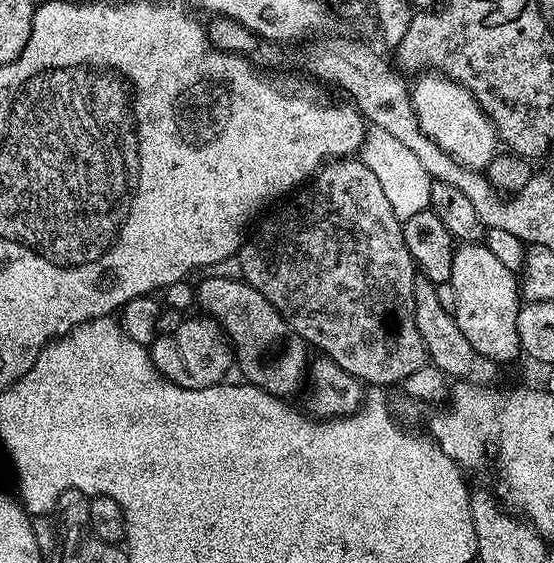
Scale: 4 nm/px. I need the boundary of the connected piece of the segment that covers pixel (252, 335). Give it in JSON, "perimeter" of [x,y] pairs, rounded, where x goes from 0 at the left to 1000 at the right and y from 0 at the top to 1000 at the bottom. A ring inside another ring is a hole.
{"perimeter":[[[375,490],[359,506],[352,506],[352,538],[363,547],[363,556],[374,558],[397,579],[399,591],[408,599],[415,613],[417,631],[422,634],[422,647],[433,652],[433,661],[446,680],[462,689],[471,689],[475,696],[496,698],[498,661],[505,668],[520,664],[547,666],[554,655],[554,638],[538,622],[529,622],[531,615],[523,606],[523,597],[514,593],[513,583],[520,577],[495,551],[458,508],[451,508],[439,494],[419,490]],[[491,611],[507,611],[498,632],[505,638],[505,648],[498,654],[498,639],[491,634]]]}

